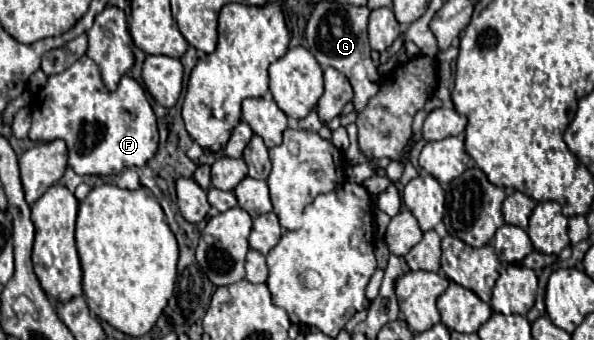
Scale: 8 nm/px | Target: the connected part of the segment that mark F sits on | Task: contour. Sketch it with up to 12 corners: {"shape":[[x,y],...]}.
{"shape":[[79,58],[33,100],[33,142],[65,140],[69,166],[145,166],[157,118],[131,76],[109,92]]}

